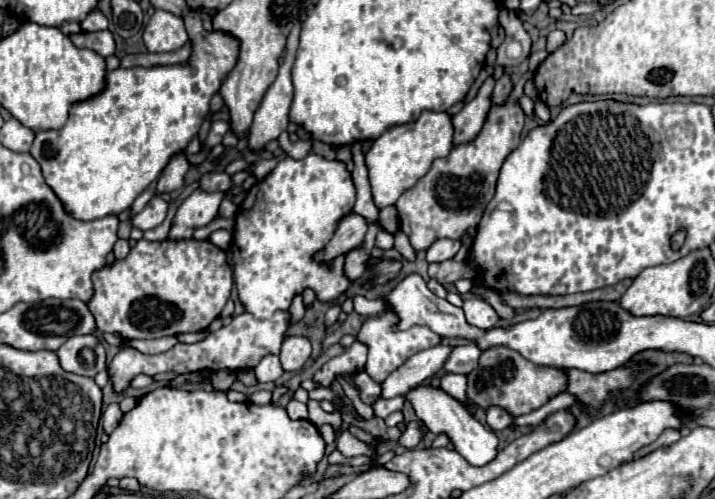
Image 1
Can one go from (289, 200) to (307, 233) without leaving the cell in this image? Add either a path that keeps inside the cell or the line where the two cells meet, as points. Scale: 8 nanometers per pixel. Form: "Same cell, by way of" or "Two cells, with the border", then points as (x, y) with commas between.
Same cell, by way of (296, 221)

